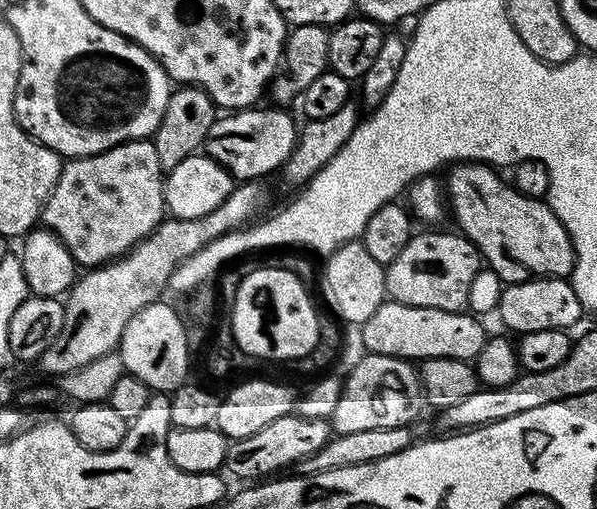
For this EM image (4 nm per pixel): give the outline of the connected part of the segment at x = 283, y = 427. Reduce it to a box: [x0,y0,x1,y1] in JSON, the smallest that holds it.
[224,414,331,481]

